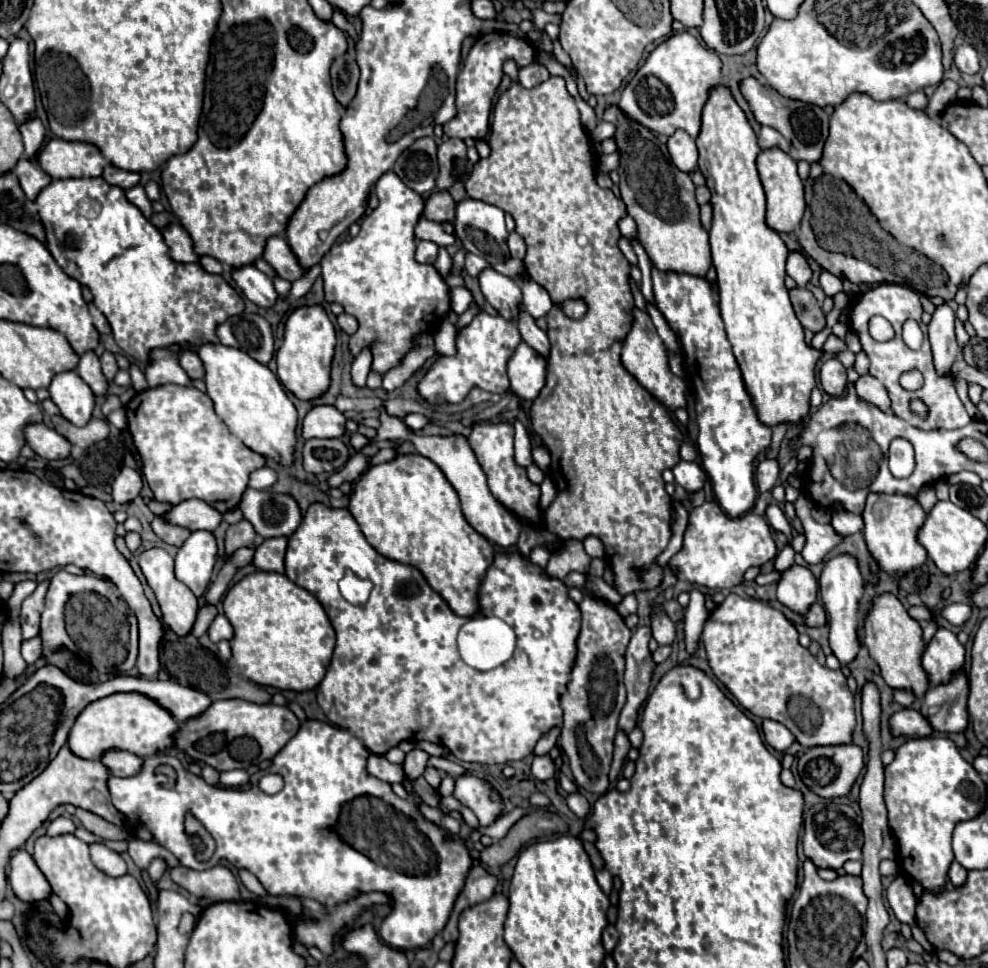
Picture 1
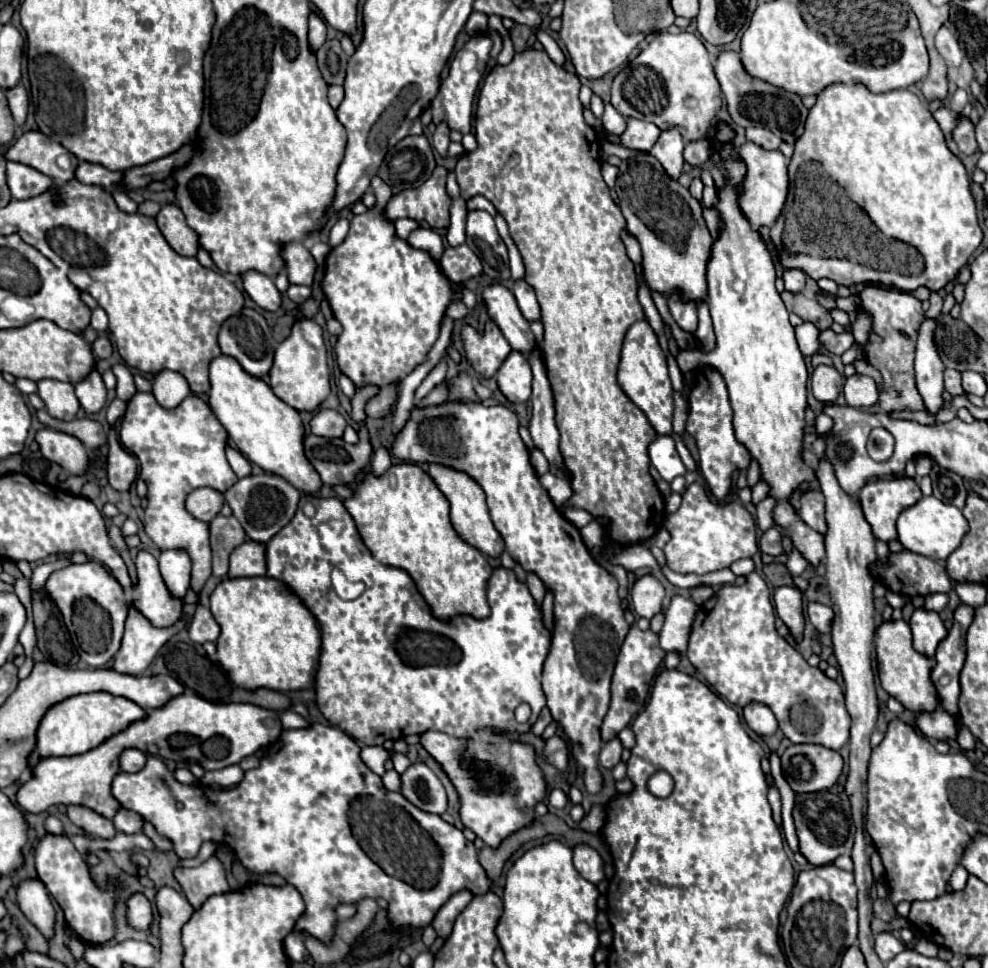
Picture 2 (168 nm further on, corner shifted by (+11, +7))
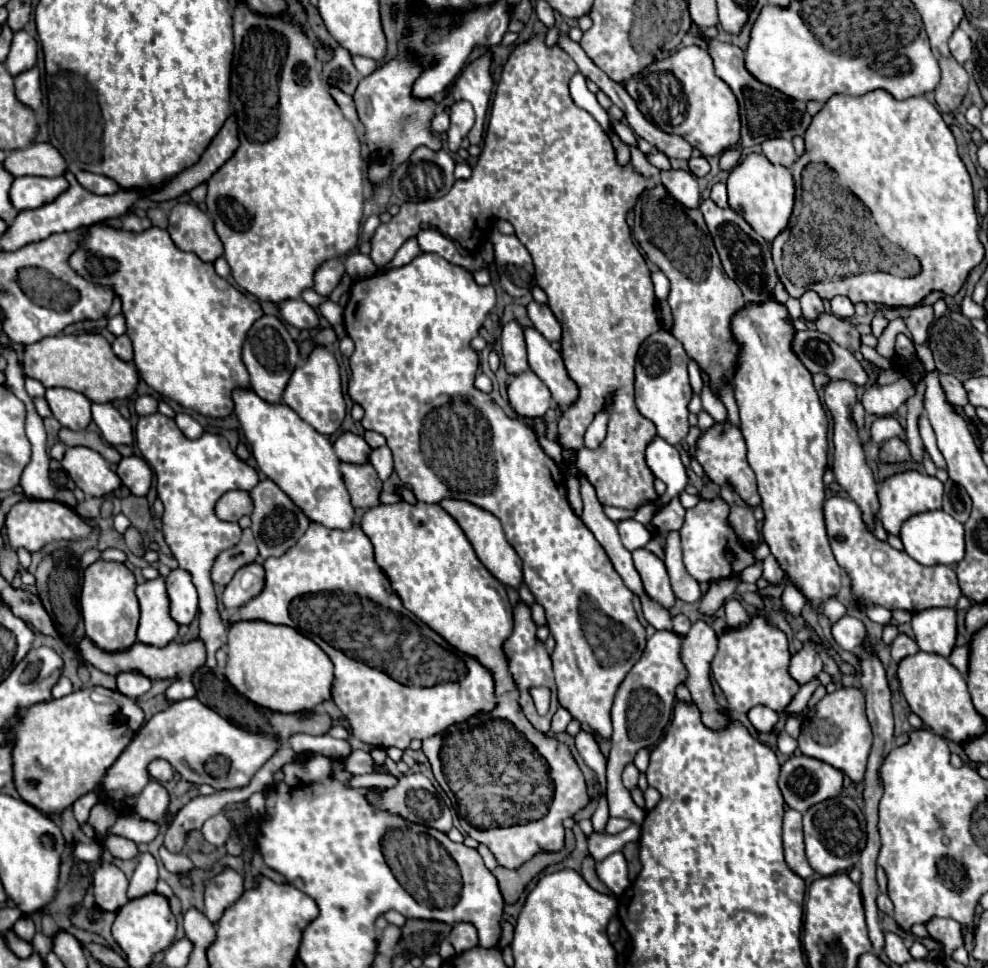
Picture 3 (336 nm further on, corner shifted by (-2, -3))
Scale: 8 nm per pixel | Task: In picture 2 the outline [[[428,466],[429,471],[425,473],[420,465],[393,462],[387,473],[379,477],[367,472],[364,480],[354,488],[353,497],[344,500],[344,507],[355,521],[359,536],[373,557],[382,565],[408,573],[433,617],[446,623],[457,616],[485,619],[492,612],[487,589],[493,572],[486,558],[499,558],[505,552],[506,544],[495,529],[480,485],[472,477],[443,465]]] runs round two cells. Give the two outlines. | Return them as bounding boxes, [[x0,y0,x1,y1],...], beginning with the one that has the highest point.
[[344,462,493,623],[428,464,506,558]]

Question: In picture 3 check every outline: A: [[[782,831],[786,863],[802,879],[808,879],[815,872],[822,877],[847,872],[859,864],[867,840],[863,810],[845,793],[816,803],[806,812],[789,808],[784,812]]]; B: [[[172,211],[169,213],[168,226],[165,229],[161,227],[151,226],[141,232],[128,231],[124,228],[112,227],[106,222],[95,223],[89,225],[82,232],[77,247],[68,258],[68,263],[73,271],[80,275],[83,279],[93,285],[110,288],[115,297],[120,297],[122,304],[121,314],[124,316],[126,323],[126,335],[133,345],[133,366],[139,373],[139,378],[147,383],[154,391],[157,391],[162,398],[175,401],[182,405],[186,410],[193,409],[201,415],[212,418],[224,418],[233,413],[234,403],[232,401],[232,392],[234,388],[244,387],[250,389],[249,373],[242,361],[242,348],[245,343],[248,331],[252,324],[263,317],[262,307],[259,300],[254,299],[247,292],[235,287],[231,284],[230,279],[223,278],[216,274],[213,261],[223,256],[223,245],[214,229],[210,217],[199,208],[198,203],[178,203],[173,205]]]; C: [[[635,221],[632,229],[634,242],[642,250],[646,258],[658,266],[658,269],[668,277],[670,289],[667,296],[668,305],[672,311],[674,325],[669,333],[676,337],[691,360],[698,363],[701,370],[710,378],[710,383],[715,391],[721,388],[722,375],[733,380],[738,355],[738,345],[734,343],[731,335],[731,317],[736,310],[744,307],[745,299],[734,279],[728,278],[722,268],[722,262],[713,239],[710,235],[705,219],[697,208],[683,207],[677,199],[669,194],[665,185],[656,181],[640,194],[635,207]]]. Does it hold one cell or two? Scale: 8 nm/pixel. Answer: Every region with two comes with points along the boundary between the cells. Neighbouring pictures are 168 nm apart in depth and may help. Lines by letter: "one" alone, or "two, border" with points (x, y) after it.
A: two, border (803, 812), (802, 831), (805, 857), (815, 871)
B: two, border (167, 228), (167, 233), (171, 240), (180, 249), (191, 251), (200, 259), (212, 263)
C: one

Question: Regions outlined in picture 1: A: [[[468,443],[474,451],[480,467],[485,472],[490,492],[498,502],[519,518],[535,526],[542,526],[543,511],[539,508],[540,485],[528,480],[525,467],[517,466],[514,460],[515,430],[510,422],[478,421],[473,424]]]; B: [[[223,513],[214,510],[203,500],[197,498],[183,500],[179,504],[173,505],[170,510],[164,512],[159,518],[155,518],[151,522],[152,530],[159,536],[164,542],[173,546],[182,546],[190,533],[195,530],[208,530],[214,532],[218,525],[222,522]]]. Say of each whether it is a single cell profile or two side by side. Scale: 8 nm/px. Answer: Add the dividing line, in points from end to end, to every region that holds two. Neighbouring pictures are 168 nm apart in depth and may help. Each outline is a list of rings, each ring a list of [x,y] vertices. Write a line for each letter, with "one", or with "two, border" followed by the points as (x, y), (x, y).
A: one
B: two, border (159, 517), (167, 523), (185, 527), (190, 532)

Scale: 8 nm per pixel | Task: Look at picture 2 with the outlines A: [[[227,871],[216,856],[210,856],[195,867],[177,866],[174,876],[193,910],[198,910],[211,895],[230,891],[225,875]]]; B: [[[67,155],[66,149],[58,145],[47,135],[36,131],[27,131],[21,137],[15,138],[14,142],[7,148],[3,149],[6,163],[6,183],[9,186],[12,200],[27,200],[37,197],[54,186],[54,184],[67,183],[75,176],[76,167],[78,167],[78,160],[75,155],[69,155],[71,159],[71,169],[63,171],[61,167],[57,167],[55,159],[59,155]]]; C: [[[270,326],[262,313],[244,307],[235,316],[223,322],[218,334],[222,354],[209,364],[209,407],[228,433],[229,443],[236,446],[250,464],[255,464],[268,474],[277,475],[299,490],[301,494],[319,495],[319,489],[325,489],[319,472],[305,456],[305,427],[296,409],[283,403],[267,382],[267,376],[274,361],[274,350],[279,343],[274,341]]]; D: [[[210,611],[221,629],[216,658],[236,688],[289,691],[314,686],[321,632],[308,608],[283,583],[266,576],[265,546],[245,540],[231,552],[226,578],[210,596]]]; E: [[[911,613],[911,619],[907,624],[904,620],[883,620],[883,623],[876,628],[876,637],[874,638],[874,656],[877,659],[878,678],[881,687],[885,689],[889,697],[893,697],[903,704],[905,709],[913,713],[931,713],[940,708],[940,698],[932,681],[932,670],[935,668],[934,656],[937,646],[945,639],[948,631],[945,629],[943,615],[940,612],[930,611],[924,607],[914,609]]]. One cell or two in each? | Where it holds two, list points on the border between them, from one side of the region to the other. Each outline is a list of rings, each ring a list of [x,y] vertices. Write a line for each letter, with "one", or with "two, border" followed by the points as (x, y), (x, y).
A: one
B: two, border (7, 160), (28, 164), (43, 172), (55, 182)
C: two, border (222, 354), (230, 356), (244, 371), (252, 376), (266, 379)
D: two, border (265, 576), (245, 576), (226, 578)
E: two, border (908, 623), (911, 631), (912, 645), (919, 652), (933, 658)

